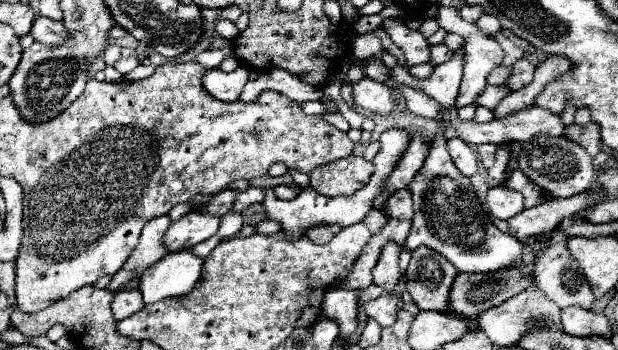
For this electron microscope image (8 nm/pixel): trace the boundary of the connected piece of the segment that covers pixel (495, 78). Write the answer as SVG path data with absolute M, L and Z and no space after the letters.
M497 66L489 76L487 76L487 84L493 84L493 86L501 86L511 74L511 68L507 66Z

